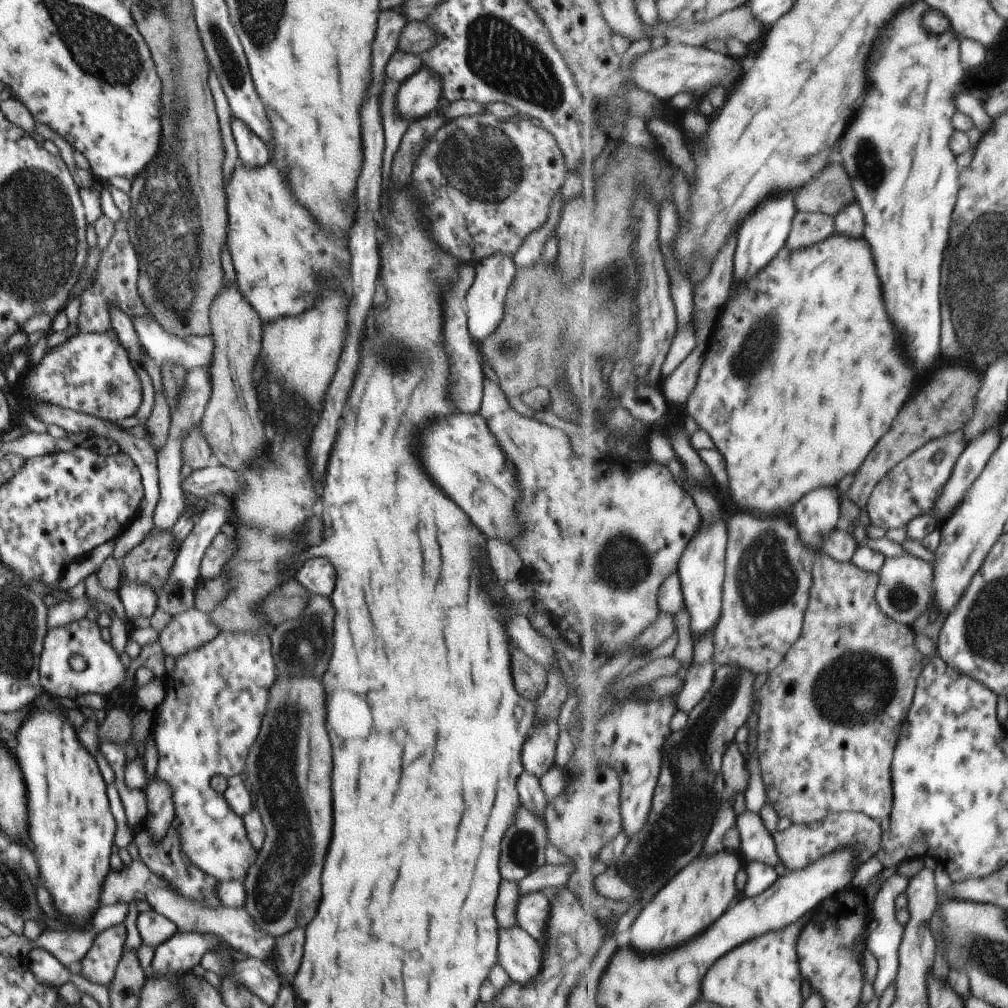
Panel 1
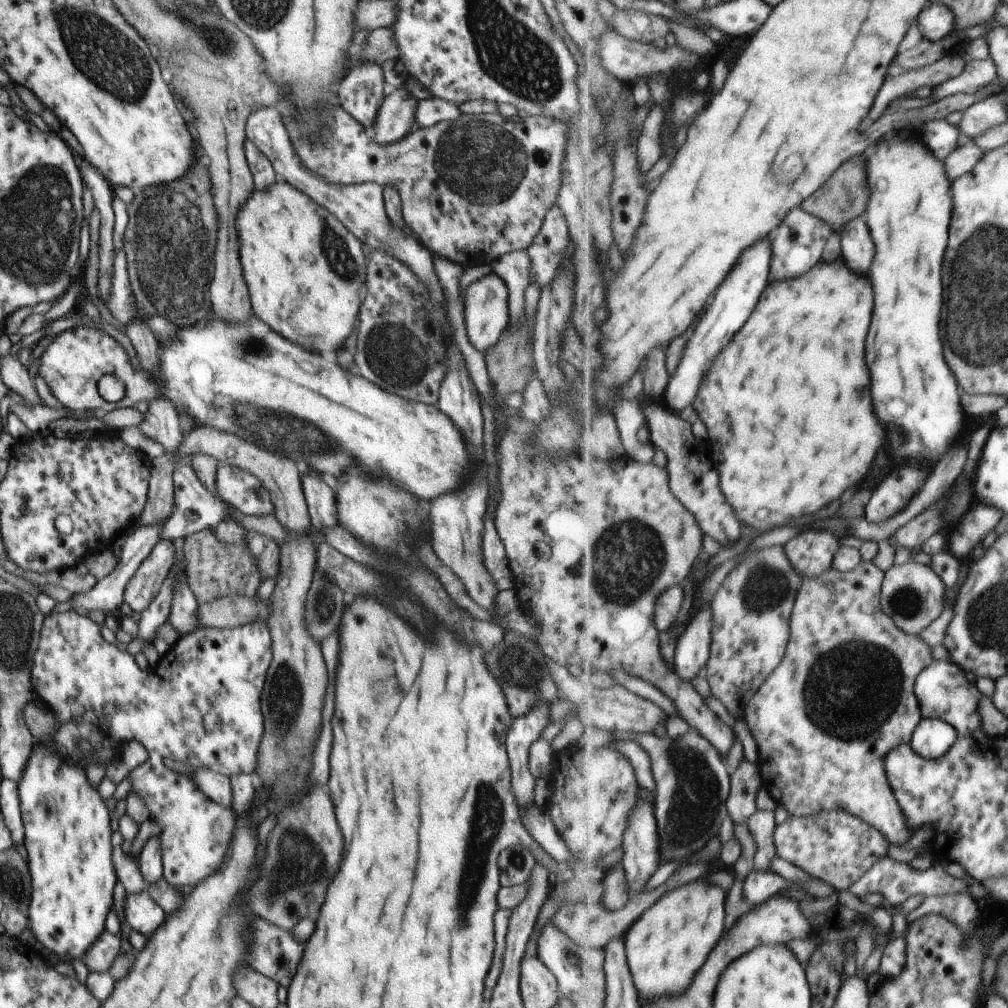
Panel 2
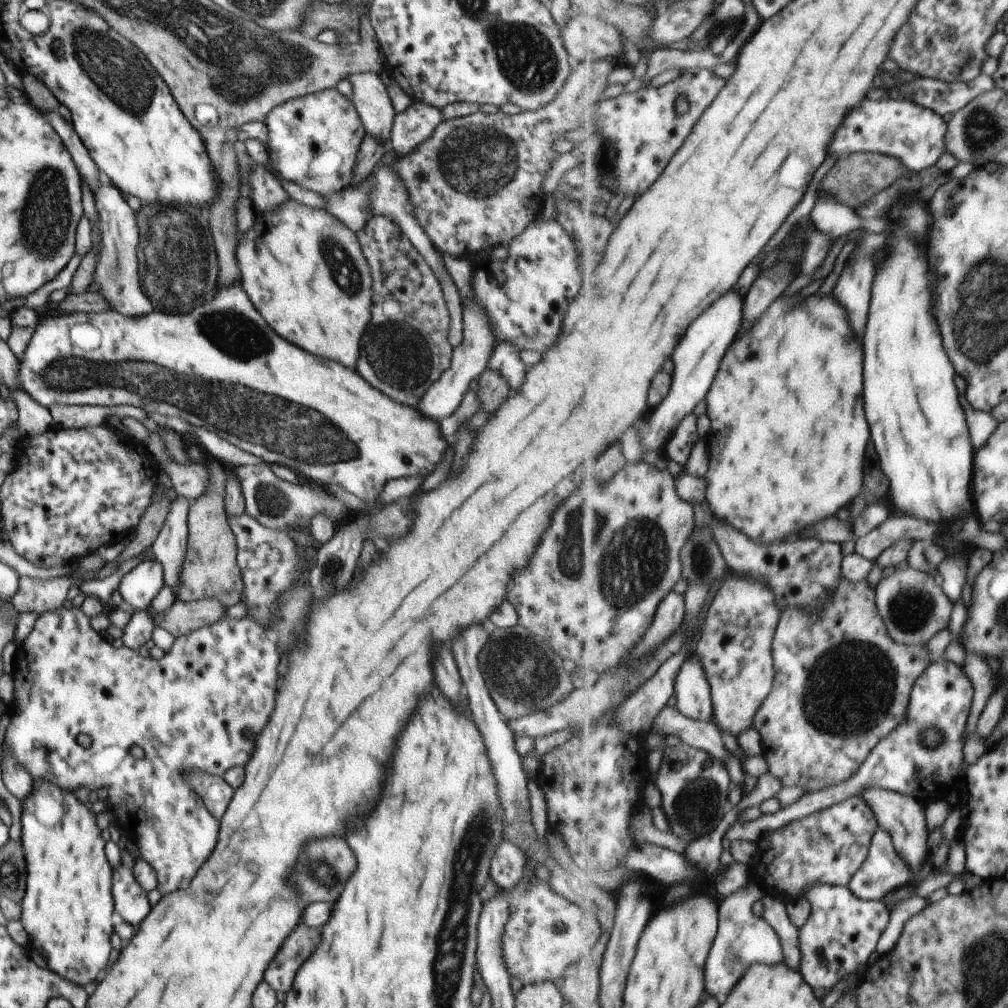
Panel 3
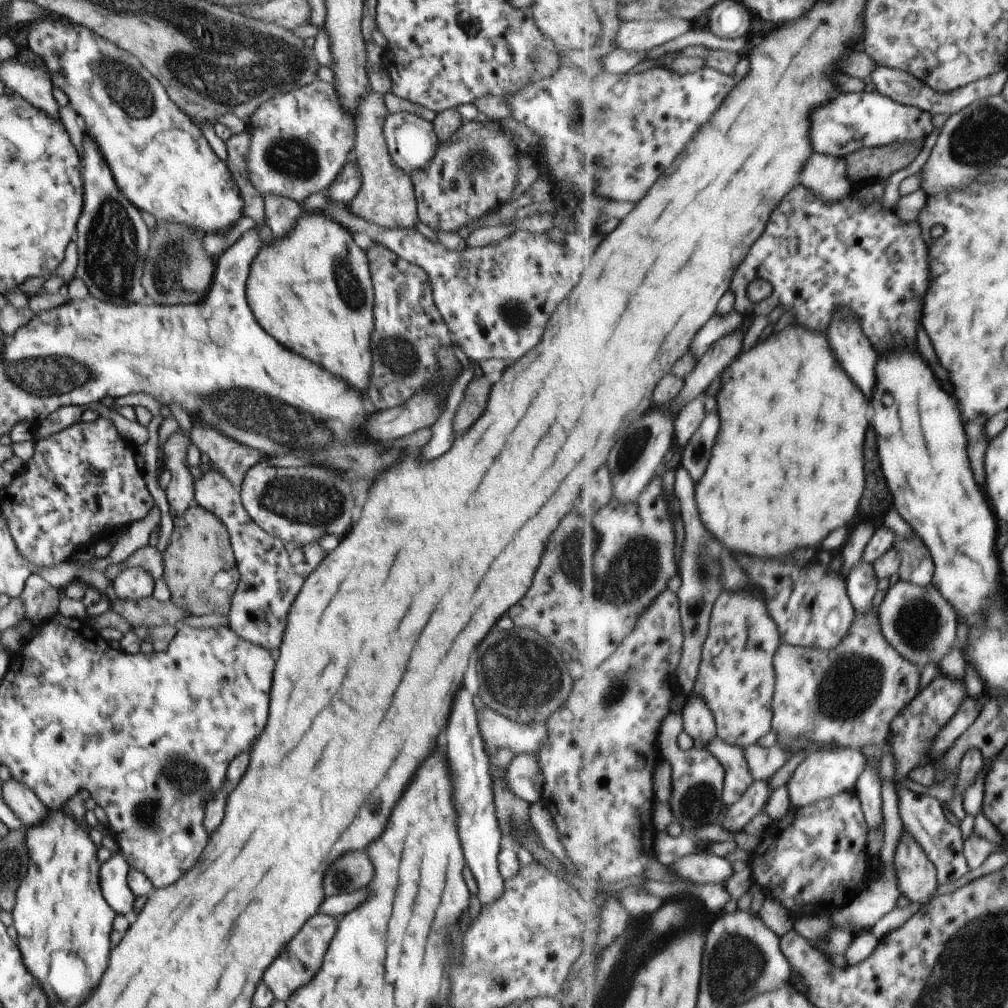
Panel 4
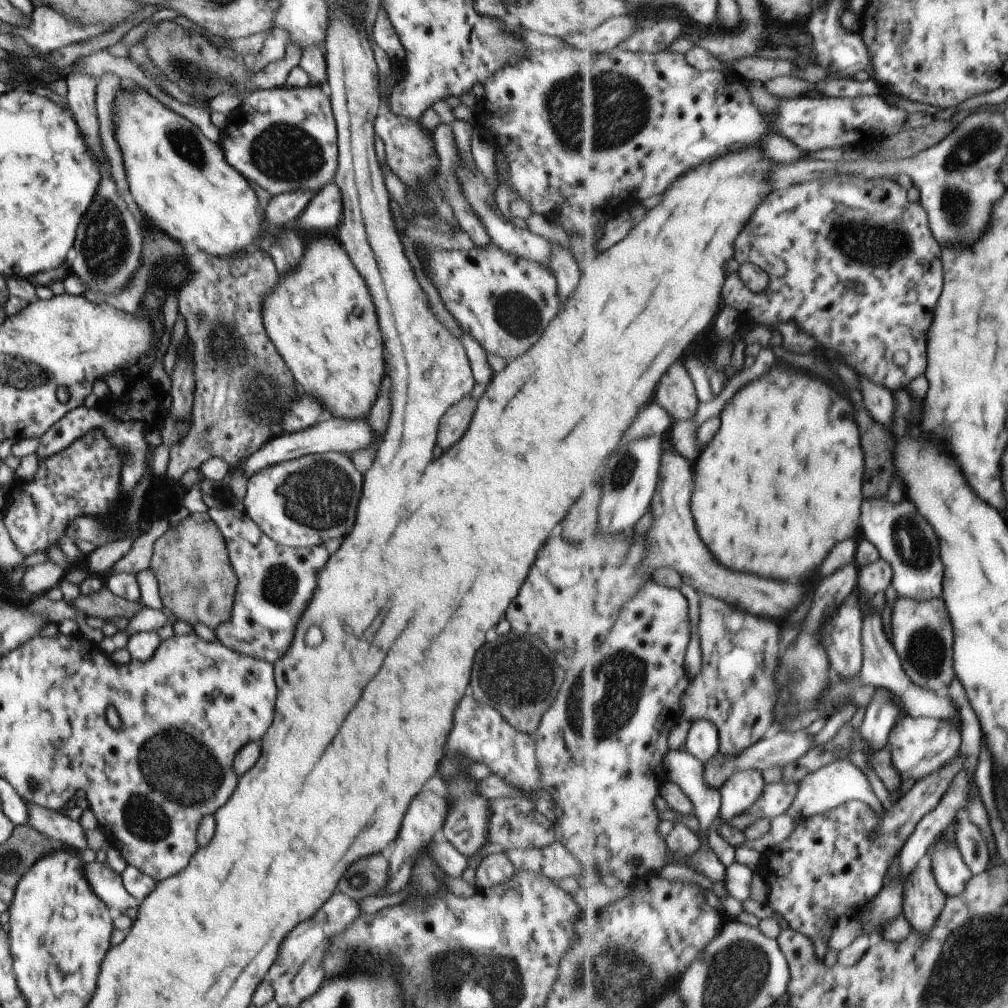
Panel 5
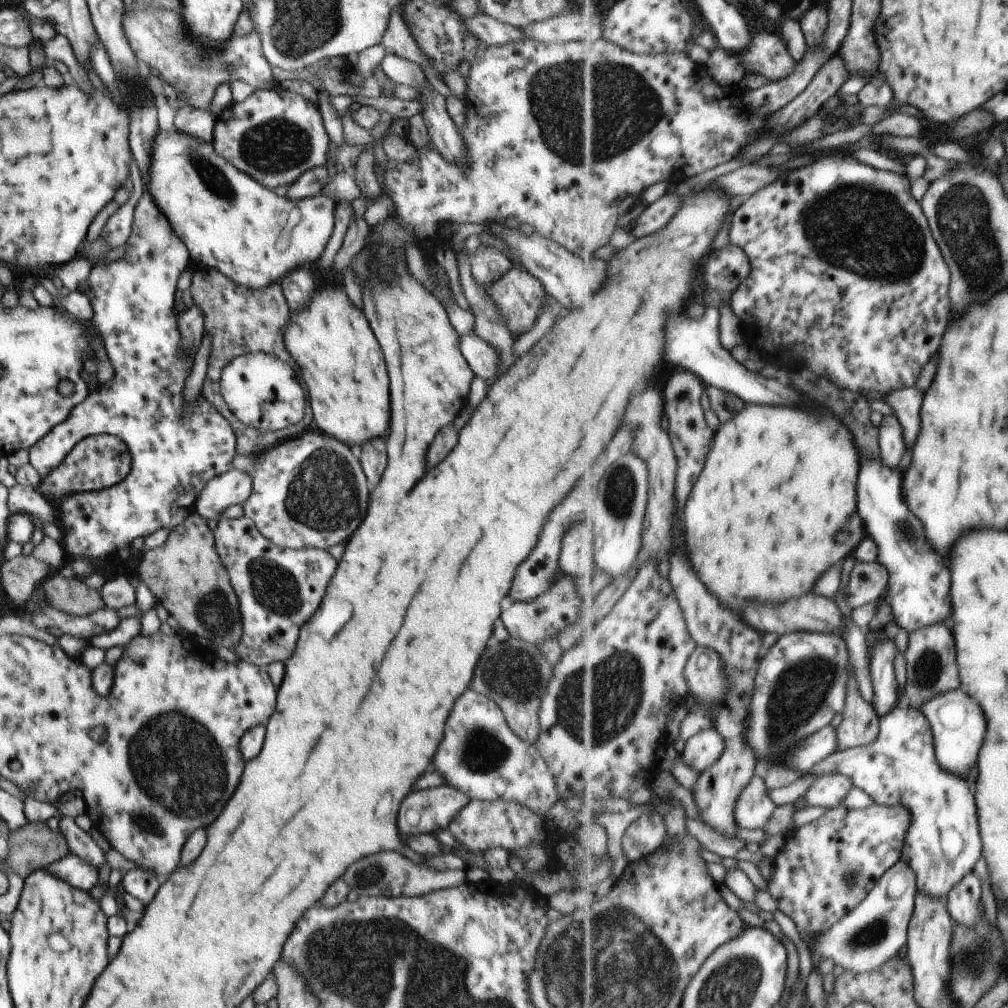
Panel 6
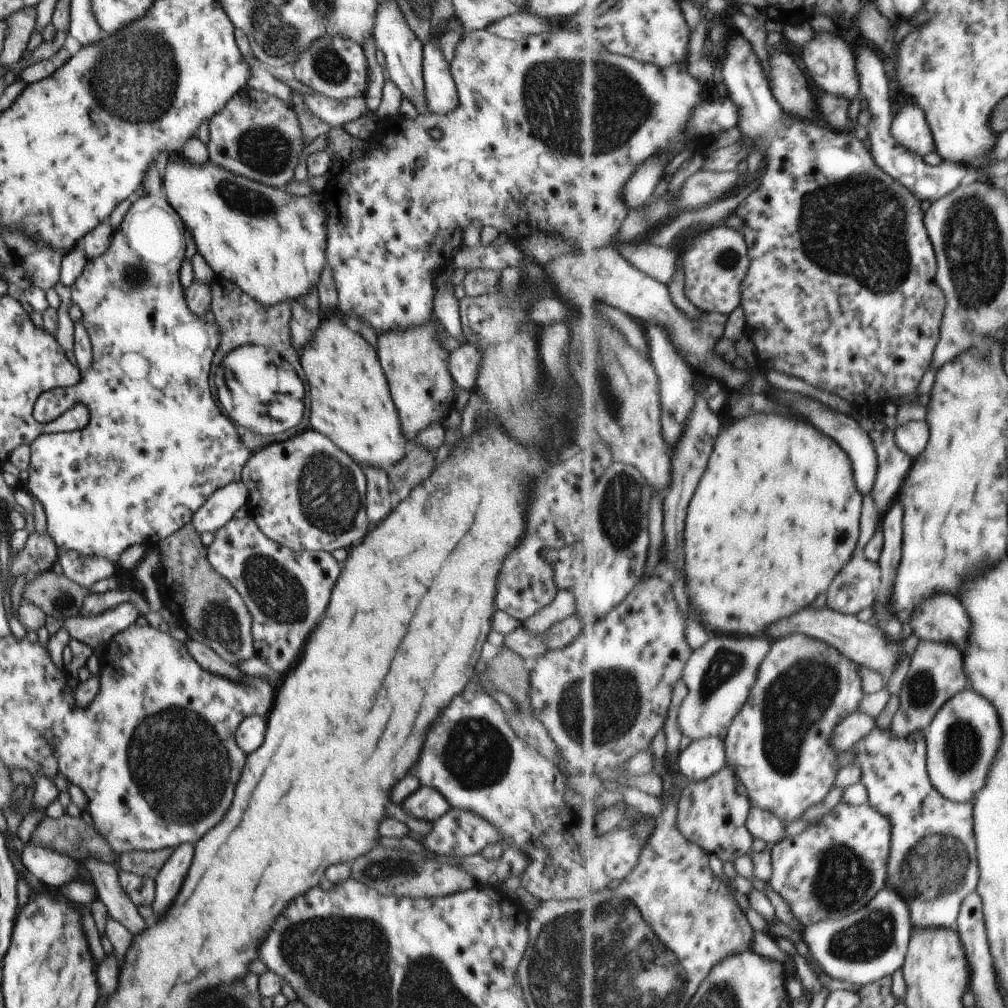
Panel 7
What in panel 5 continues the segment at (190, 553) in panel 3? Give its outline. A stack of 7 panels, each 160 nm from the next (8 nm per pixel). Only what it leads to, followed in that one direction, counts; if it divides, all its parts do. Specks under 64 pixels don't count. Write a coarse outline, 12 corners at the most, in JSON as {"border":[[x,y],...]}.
{"border":[[207,512],[154,542],[149,569],[177,621],[229,618],[236,574]]}

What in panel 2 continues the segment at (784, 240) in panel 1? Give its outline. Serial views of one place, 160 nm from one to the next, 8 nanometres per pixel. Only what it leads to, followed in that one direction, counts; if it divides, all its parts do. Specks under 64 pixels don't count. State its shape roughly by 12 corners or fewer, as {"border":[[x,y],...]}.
{"border":[[771,238],[747,248],[689,340],[664,402],[693,406],[704,372],[771,281]]}

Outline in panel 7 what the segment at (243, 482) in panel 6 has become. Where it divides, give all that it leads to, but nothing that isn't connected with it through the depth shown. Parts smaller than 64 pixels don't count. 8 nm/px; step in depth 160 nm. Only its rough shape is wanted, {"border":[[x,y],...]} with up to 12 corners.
{"border":[[240,481],[214,490],[192,514],[198,532],[215,532],[245,506]]}

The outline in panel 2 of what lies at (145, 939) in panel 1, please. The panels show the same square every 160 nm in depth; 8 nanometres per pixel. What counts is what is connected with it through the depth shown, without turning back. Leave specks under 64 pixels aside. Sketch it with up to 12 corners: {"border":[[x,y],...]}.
{"border":[[145,890],[127,894],[126,923],[145,938],[165,918]]}

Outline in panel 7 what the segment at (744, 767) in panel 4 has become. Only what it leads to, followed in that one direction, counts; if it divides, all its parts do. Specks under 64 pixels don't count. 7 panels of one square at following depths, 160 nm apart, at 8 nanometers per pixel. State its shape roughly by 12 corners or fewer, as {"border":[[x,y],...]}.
{"border":[[752,804],[747,826],[775,846],[785,824],[773,811]]}

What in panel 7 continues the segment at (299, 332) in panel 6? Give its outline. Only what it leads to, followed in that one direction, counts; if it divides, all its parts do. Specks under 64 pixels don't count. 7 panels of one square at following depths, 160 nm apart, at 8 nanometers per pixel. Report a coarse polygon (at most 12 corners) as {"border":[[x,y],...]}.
{"border":[[321,316],[299,352],[309,424],[359,466],[408,442],[375,350]]}

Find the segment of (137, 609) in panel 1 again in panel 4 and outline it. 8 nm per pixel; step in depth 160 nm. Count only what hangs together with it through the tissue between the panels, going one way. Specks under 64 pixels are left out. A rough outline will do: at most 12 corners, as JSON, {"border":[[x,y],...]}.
{"border":[[127,567],[110,581],[117,599],[151,597],[154,581],[142,568]]}

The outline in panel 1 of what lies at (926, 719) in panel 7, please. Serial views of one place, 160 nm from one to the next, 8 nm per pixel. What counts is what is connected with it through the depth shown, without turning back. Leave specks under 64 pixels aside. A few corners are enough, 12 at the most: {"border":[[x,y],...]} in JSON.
{"border":[[887,557],[876,595],[883,612],[913,624],[929,610],[934,566]]}

